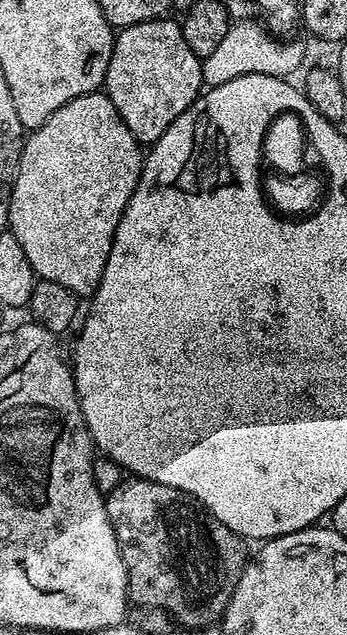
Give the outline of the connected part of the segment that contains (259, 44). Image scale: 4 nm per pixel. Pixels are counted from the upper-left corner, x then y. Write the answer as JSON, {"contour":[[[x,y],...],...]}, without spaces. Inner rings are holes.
{"contour":[[[258,21],[232,22],[217,49],[201,59],[204,84],[207,87],[225,85],[225,81],[233,81],[233,77],[245,77],[249,73],[265,73],[278,79],[291,77],[303,63],[303,47],[299,43],[287,42],[291,41],[270,34]]]}

